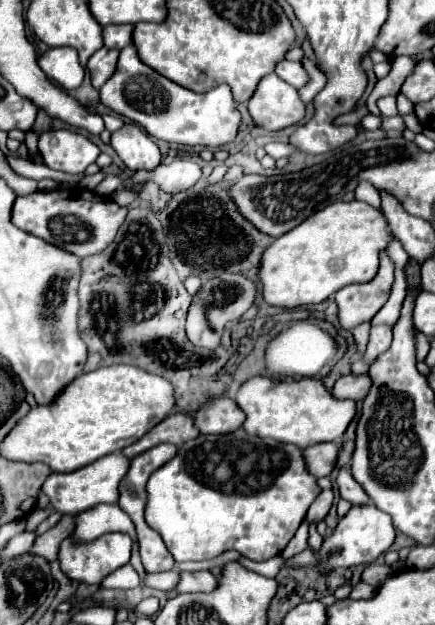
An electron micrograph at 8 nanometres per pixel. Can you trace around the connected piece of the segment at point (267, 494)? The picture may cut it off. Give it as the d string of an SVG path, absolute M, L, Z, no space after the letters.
M243 430L231 434L205 434L187 440L177 456L155 470L147 480L145 522L157 530L177 562L209 560L227 550L237 550L251 560L269 560L279 554L295 536L307 508L321 488L305 470L301 448L279 444L271 438L247 436Z

